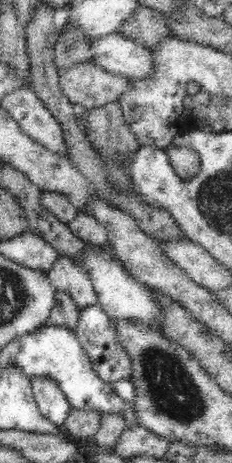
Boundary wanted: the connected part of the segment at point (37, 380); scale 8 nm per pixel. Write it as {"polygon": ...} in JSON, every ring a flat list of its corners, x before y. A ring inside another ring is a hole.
{"polygon":[[35,376,30,382,40,414,61,427,72,406,60,385,50,377]]}

